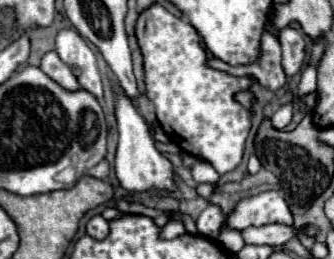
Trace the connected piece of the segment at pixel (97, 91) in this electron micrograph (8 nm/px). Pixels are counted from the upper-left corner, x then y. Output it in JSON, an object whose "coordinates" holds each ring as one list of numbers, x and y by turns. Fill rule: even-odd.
{"coordinates":[[61,30,57,34,57,54,59,58,71,66,75,72,75,78,79,80,81,88,89,90,99,100,103,98,103,86,101,76,97,70,97,60,87,42,75,32,75,30]]}

